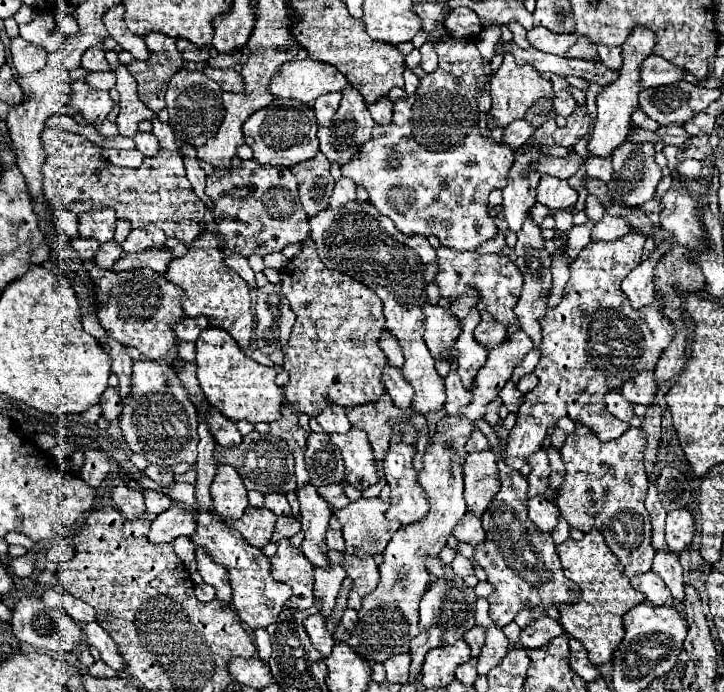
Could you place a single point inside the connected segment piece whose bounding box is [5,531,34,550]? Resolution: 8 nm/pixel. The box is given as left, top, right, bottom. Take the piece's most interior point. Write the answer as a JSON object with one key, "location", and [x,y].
{"location":[13,538]}

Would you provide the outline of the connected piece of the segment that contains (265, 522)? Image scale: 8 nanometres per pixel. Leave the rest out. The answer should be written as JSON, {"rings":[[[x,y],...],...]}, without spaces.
{"rings":[[[249,506],[245,510],[245,514],[239,520],[231,520],[227,518],[225,522],[239,530],[241,536],[255,548],[263,548],[271,542],[271,534],[273,534],[273,526],[275,526],[277,516],[267,510],[267,508],[253,508]]]}

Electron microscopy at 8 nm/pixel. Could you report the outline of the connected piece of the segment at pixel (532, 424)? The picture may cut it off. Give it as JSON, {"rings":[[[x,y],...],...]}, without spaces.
{"rings":[[[629,232],[613,242],[591,242],[571,262],[569,266],[571,278],[565,284],[563,300],[555,308],[547,308],[545,316],[539,320],[541,330],[543,330],[541,360],[537,368],[533,370],[539,378],[539,384],[523,396],[523,404],[517,412],[517,424],[509,432],[509,438],[507,438],[507,446],[505,446],[507,456],[531,456],[533,452],[541,450],[547,430],[553,428],[557,420],[563,416],[569,416],[573,422],[581,422],[593,434],[597,434],[599,440],[603,442],[619,438],[629,428],[629,424],[613,418],[607,412],[605,394],[609,390],[621,388],[625,382],[629,382],[639,372],[655,370],[657,360],[661,358],[661,352],[665,350],[665,346],[669,346],[675,334],[673,322],[663,314],[665,300],[661,298],[661,294],[657,294],[649,306],[635,310],[629,298],[619,288],[623,276],[627,276],[637,266],[643,244],[645,244],[645,236],[637,232]]]}

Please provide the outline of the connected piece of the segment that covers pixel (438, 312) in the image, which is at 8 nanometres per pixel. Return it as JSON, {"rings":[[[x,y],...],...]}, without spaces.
{"rings":[[[425,302],[425,332],[423,340],[435,360],[447,360],[452,369],[457,368],[457,352],[453,344],[461,332],[455,318],[451,318],[441,306],[431,306]]]}

